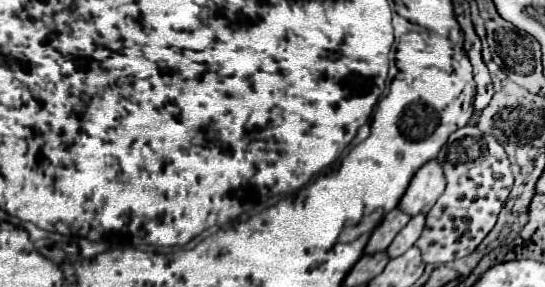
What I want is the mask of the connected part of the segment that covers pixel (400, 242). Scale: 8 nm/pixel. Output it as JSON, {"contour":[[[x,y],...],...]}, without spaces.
{"contour":[[[418,214],[418,216],[412,216],[410,222],[400,230],[400,234],[394,238],[394,242],[388,246],[388,256],[394,258],[394,256],[400,256],[404,254],[408,248],[414,246],[414,242],[418,240],[418,236],[422,234],[422,228],[424,228],[424,222],[426,222],[426,216],[424,214]]]}

